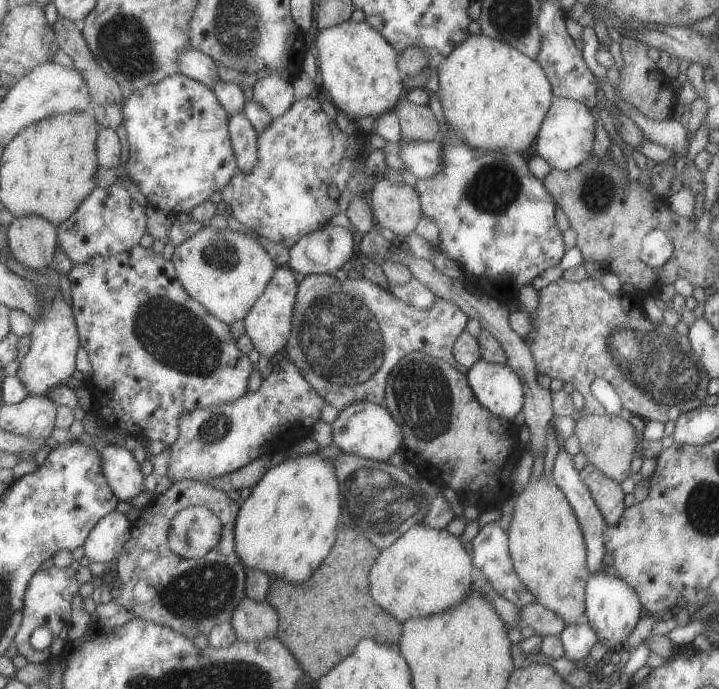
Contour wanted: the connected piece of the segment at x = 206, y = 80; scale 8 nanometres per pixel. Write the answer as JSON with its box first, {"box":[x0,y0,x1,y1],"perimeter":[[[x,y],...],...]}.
{"box":[178,48,220,89],"perimeter":[[[194,48],[182,51],[180,54],[178,66],[181,74],[213,89],[220,80],[217,62]]]}

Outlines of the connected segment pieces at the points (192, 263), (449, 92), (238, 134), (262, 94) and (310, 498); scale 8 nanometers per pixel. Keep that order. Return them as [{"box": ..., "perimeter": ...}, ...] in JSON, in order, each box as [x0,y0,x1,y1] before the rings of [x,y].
[{"box":[171,224,278,325],"perimeter":[[[208,224],[174,247],[171,261],[181,285],[210,314],[227,325],[245,320],[278,268],[254,236],[246,236],[230,228],[221,230]]]},{"box":[436,34,554,156],"perimeter":[[[484,34],[470,35],[445,58],[438,75],[439,91],[436,94],[443,108],[443,121],[450,128],[454,127],[453,130],[462,141],[489,155],[497,151],[508,151],[528,156],[527,152],[540,132],[554,97],[547,74],[537,60]]]},{"box":[229,112,259,172],"perimeter":[[[243,112],[229,117],[229,133],[239,170],[250,172],[257,165],[259,134]]]},{"box":[253,75,294,118],"perimeter":[[[272,75],[258,79],[253,87],[253,100],[260,103],[272,118],[284,116],[292,103],[294,87],[282,77]]]},{"box":[234,450,342,583],"perimeter":[[[332,450],[286,459],[266,471],[250,496],[240,503],[234,527],[235,549],[246,569],[262,571],[274,580],[303,583],[313,576],[315,570],[330,554],[336,540],[336,526],[342,518],[342,498],[331,455]]]}]

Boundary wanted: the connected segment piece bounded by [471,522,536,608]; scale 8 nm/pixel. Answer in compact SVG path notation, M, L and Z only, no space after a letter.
M496 522L481 527L477 537L472 540L473 565L479 568L494 590L498 591L506 600L513 602L518 608L528 603L533 603L535 596L522 584L520 577L515 571L512 557L509 553L509 536Z

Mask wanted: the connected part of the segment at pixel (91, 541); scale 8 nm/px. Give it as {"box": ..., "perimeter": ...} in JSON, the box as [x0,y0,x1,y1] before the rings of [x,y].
{"box":[84,510,133,563],"perimeter":[[[116,510],[101,518],[84,543],[85,556],[91,562],[107,563],[118,558],[130,539],[133,523]]]}

